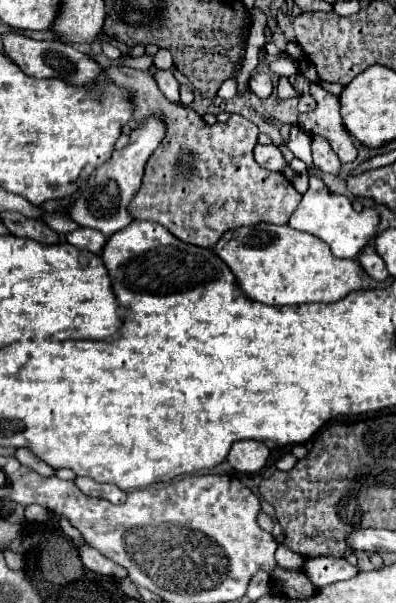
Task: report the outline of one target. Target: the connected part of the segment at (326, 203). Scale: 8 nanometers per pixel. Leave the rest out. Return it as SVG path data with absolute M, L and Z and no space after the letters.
M309 172L309 188L287 222L287 226L309 232L319 240L323 240L337 258L355 258L359 250L367 246L373 240L373 236L377 236L377 224L379 224L379 214L373 208L355 212L347 196L331 192L323 184L323 180L319 180L311 172Z

